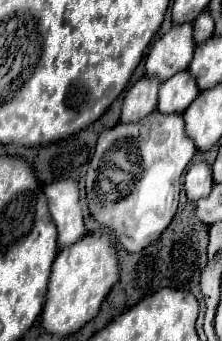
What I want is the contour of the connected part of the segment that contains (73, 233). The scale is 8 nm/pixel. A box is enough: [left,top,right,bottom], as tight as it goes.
[45,181,85,247]

